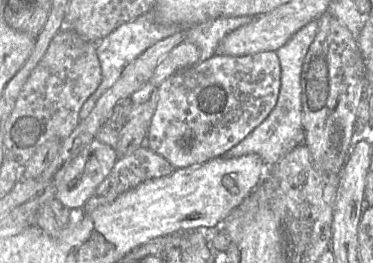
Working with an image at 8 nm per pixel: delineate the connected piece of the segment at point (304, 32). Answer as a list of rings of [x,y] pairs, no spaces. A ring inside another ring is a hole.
[[[318,20],[301,27],[284,45],[275,52],[279,58],[281,76],[277,102],[265,120],[253,129],[242,141],[228,150],[225,157],[235,158],[257,154],[266,166],[277,163],[286,153],[303,144],[305,132],[302,124],[301,70],[303,60],[318,30]]]

